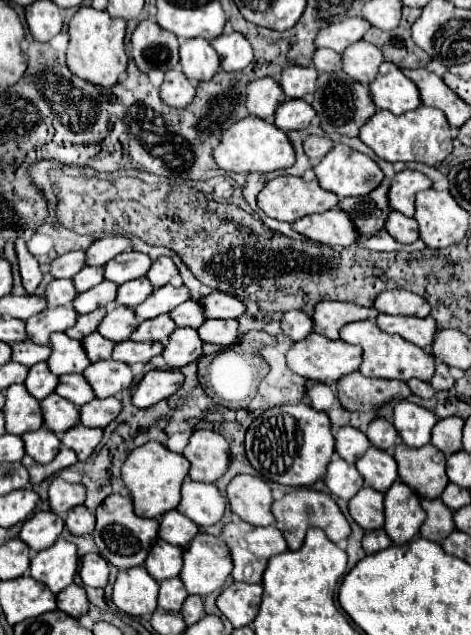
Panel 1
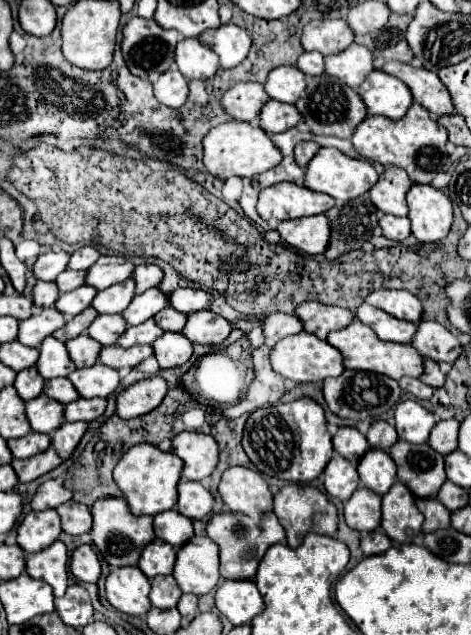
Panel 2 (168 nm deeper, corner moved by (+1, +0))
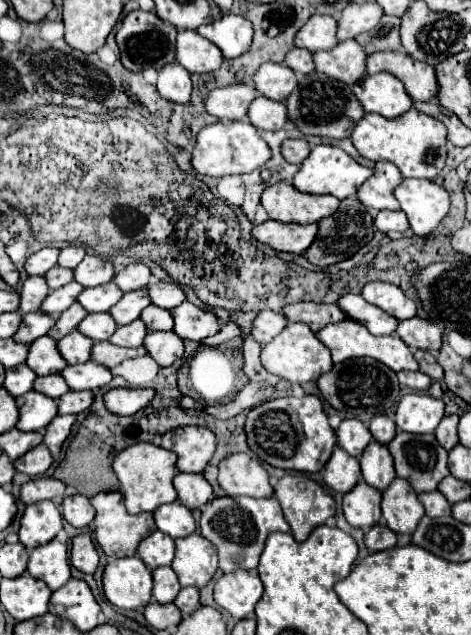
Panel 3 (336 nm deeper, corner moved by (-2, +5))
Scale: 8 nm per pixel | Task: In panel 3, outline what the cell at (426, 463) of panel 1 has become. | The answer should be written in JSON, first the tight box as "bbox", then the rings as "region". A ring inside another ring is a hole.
{"bbox":[388,433,450,493],"region":[[[398,433],[390,443],[388,449],[394,457],[394,467],[396,467],[396,475],[402,479],[408,479],[412,489],[416,493],[424,493],[424,491],[434,491],[438,487],[438,483],[450,475],[448,471],[448,451],[444,447],[440,447],[440,443],[436,441],[436,437],[432,433],[426,435],[414,435],[414,433]]]}

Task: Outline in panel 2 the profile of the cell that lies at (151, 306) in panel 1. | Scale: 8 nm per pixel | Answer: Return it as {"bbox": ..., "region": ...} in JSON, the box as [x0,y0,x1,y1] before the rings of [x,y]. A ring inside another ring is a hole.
{"bbox":[123,288,169,326],"region":[[[149,288],[147,292],[143,292],[143,294],[133,298],[133,302],[125,308],[123,318],[131,326],[137,326],[137,324],[153,318],[165,306],[169,306],[169,296],[165,292],[161,292],[159,288]]]}

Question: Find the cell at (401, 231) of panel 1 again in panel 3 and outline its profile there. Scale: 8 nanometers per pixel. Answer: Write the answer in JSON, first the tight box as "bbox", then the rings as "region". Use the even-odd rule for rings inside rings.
{"bbox":[374,211,408,233],"region":[[[378,211],[374,215],[374,225],[382,233],[390,233],[390,231],[402,233],[408,229],[408,219],[406,219],[404,211]]]}

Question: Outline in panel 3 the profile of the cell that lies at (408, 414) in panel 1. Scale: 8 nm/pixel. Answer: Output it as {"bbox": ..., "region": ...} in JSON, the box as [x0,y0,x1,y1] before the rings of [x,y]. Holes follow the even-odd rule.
{"bbox":[396,393,444,433],"region":[[[408,393],[400,399],[396,425],[406,433],[434,433],[444,417],[444,403],[428,393]]]}

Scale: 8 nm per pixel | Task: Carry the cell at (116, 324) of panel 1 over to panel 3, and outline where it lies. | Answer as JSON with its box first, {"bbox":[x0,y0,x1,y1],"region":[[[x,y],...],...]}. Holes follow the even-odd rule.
{"bbox":[78,313,116,341],"region":[[[90,313],[80,321],[78,331],[90,337],[92,341],[106,341],[116,331],[116,323],[110,313]]]}

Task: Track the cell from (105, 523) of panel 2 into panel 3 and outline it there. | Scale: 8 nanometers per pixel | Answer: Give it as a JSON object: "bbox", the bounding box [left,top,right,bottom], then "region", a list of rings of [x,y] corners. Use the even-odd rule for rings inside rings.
{"bbox":[92,493,156,557],"region":[[[98,493],[96,497],[92,497],[92,505],[96,509],[96,517],[94,517],[96,541],[100,543],[102,551],[108,557],[132,557],[138,549],[138,543],[156,529],[152,513],[130,515],[124,507],[120,493]]]}

